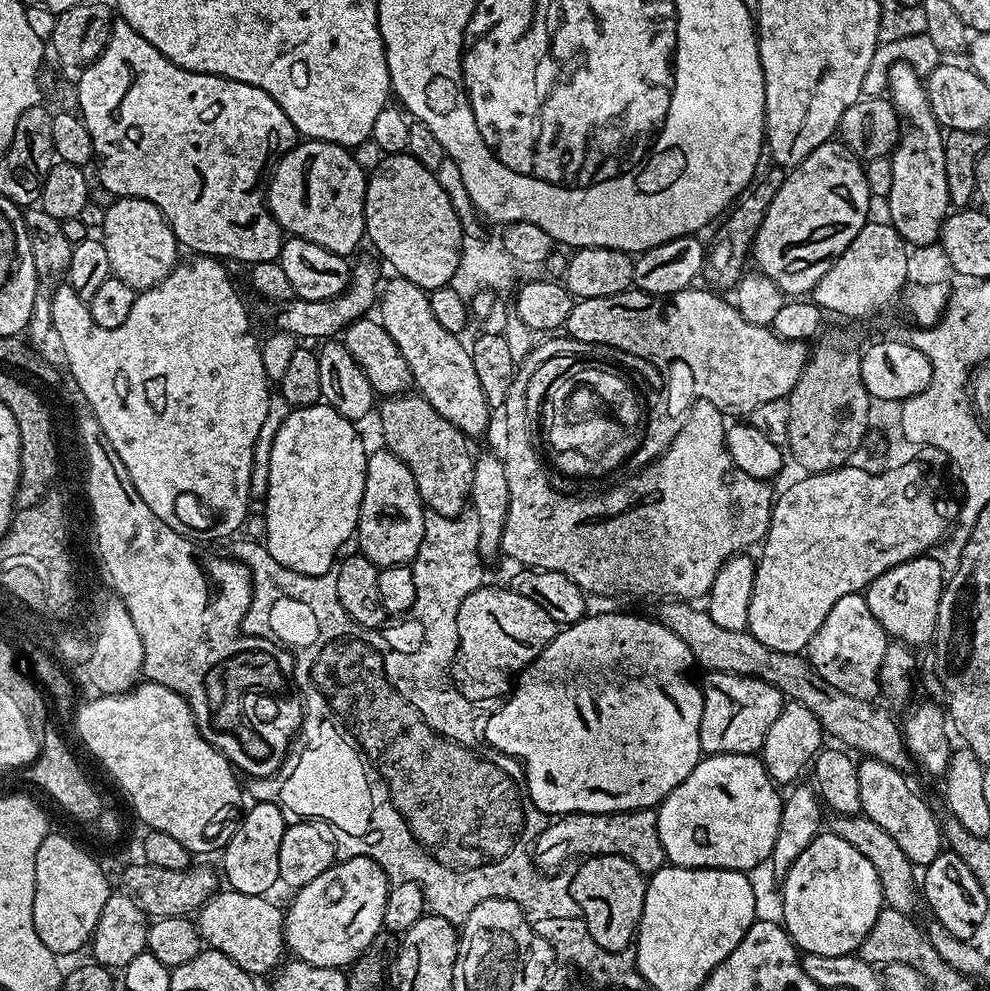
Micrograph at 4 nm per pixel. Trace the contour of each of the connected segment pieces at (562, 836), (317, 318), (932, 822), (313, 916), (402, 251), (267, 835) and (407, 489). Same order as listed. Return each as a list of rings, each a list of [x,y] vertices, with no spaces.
[[[651,808],[606,814],[571,812],[569,816],[561,816],[545,823],[531,853],[536,867],[548,874],[563,869],[560,867],[567,860],[575,861],[590,856],[621,856],[634,862],[634,866],[638,866],[638,870],[645,874],[654,873],[666,864],[664,847],[658,838],[656,814]]]
[[[360,260],[357,264],[353,263],[348,273],[347,286],[342,290],[342,294],[338,294],[334,298],[329,300],[293,298],[287,301],[281,307],[284,309],[280,312],[279,327],[301,341],[312,342],[308,340],[316,340],[315,342],[324,342],[329,338],[339,337],[344,329],[349,328],[356,320],[365,319],[371,313],[368,311],[371,308],[373,311],[377,307],[378,293],[382,288],[380,272],[376,269],[377,261],[373,260]]]
[[[864,758],[857,763],[858,786],[862,793],[860,812],[870,818],[870,822],[878,822],[898,847],[902,854],[914,866],[927,866],[938,858],[942,851],[942,824],[932,813],[932,808],[908,785],[905,773],[901,769],[890,766],[881,760]]]
[[[349,855],[349,860],[341,859],[331,868],[319,874],[318,878],[304,885],[295,893],[292,905],[286,908],[284,918],[284,939],[291,955],[297,960],[305,960],[310,966],[347,969],[374,942],[374,938],[384,928],[384,911],[390,881],[388,875],[365,856]]]
[[[388,154],[367,177],[364,230],[395,275],[425,290],[449,287],[466,231],[435,172],[407,154]]]
[[[264,800],[241,815],[234,838],[230,838],[230,842],[222,849],[224,876],[228,879],[227,887],[231,891],[268,896],[271,888],[277,886],[280,879],[278,856],[285,827],[286,813],[279,803],[273,801],[271,804],[270,801]]]
[[[373,451],[368,457],[366,486],[354,540],[360,543],[359,555],[370,558],[379,569],[395,564],[411,565],[422,542],[426,509],[406,464],[392,452],[379,451]]]

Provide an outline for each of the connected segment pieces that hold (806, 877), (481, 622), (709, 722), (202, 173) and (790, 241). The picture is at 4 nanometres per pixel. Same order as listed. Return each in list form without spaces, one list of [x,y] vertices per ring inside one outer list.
[[[825,831],[814,838],[802,854],[798,854],[798,862],[790,866],[783,876],[784,884],[784,917],[782,923],[788,931],[788,937],[797,949],[804,954],[826,954],[827,956],[847,956],[855,953],[861,942],[870,934],[870,926],[878,918],[881,908],[885,907],[882,886],[878,882],[878,874],[869,860],[858,854],[846,838],[838,838],[831,832]]]
[[[481,586],[458,606],[458,646],[452,659],[452,683],[465,699],[496,700],[507,697],[520,673],[532,664],[548,643],[558,626],[538,602],[522,598],[511,586]]]
[[[708,672],[702,680],[704,705],[702,706],[703,724],[700,726],[700,750],[709,756],[718,754],[746,754],[751,756],[759,753],[766,742],[766,733],[774,726],[774,718],[783,710],[786,697],[774,686],[770,686],[757,676],[739,676],[729,672]]]
[[[117,19],[113,23],[112,33],[106,42],[103,54],[83,69],[79,76],[80,80],[75,81],[78,112],[86,130],[90,130],[90,138],[94,142],[94,164],[95,167],[100,167],[100,184],[106,191],[113,192],[111,195],[116,198],[133,196],[158,206],[158,210],[166,218],[166,222],[172,228],[172,233],[176,236],[177,245],[181,249],[189,248],[189,253],[198,256],[214,256],[224,262],[237,260],[238,263],[245,264],[245,266],[271,260],[279,261],[280,247],[284,245],[286,236],[268,208],[262,181],[273,161],[283,156],[285,152],[289,152],[291,148],[296,147],[298,133],[290,122],[290,118],[286,118],[286,114],[282,114],[282,106],[278,106],[278,102],[274,102],[274,98],[270,98],[270,94],[266,94],[262,90],[258,90],[258,86],[250,86],[246,82],[234,82],[230,78],[222,78],[205,72],[191,72],[170,62],[170,58],[166,58],[158,50],[154,50],[154,46],[150,46],[150,42],[146,42],[146,38],[142,38],[142,34],[138,34],[122,19]]]
[[[839,139],[826,141],[814,154],[806,157],[798,167],[785,175],[778,194],[774,194],[774,202],[770,202],[764,211],[764,221],[758,230],[756,240],[752,244],[751,259],[756,260],[755,267],[772,279],[780,287],[785,297],[804,298],[811,293],[814,286],[830,270],[830,266],[858,238],[858,230],[869,223],[868,211],[872,208],[874,197],[867,184],[865,165],[859,156],[855,156]]]

